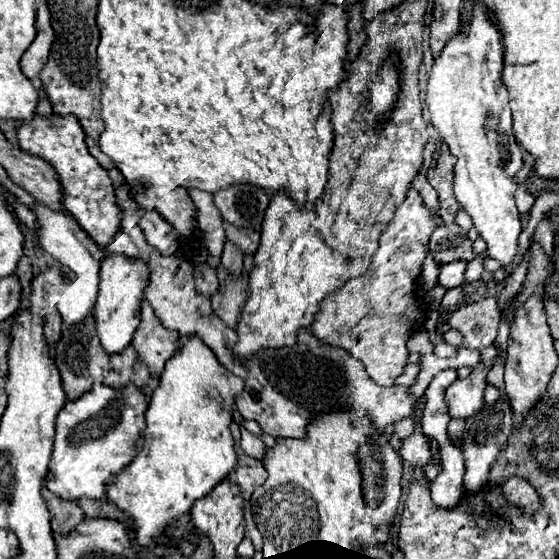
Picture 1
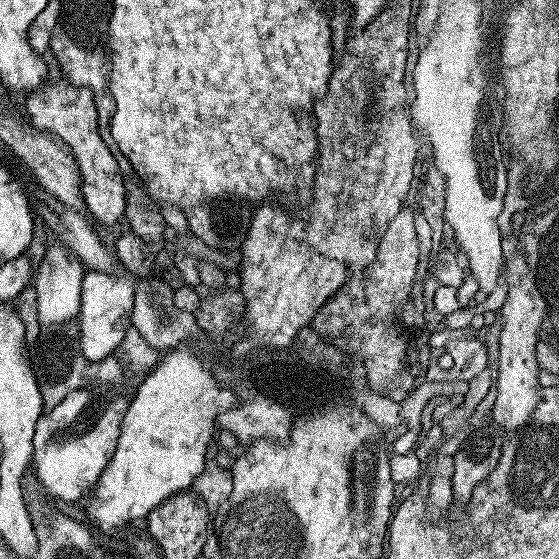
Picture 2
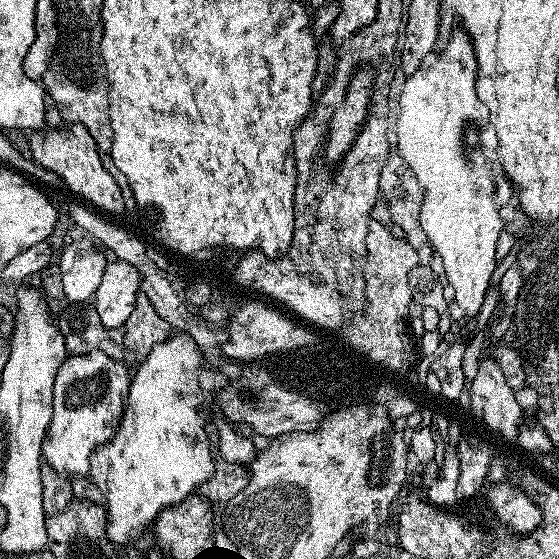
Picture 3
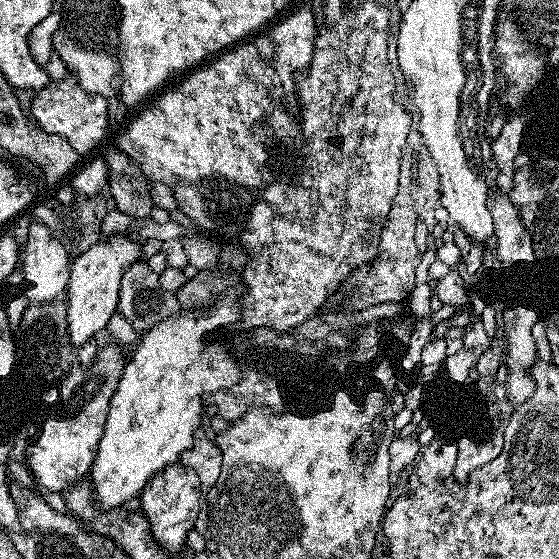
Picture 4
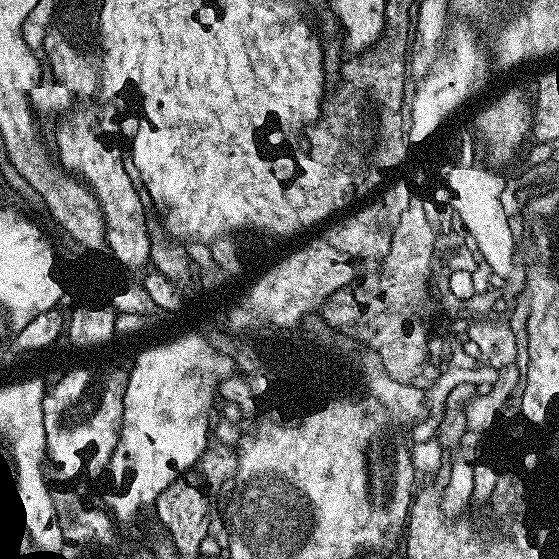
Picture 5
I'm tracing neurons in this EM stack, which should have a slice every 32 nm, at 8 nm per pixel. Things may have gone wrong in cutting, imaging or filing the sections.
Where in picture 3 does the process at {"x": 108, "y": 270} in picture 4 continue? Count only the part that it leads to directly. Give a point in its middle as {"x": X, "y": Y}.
{"x": 117, "y": 299}

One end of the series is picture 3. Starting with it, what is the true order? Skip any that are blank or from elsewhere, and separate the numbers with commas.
3, 1, 5, 2, 4

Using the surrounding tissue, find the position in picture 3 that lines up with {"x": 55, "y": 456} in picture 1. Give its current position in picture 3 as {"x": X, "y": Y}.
{"x": 54, "y": 415}

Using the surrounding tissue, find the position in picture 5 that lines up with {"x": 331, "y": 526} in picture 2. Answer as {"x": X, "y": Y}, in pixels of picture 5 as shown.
{"x": 347, "y": 506}

